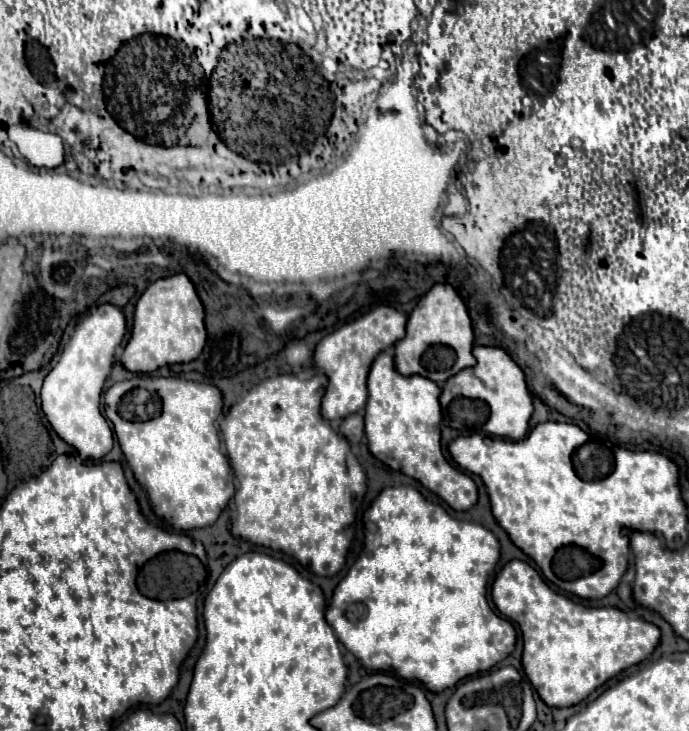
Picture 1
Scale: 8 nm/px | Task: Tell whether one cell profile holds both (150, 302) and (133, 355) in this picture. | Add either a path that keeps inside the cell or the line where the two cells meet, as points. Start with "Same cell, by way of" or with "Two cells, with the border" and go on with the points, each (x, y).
Same cell, by way of (148, 337)

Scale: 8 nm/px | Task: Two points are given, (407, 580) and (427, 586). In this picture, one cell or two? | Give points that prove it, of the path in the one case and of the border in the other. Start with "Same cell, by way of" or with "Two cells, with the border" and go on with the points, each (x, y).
Same cell, by way of (415, 593)

